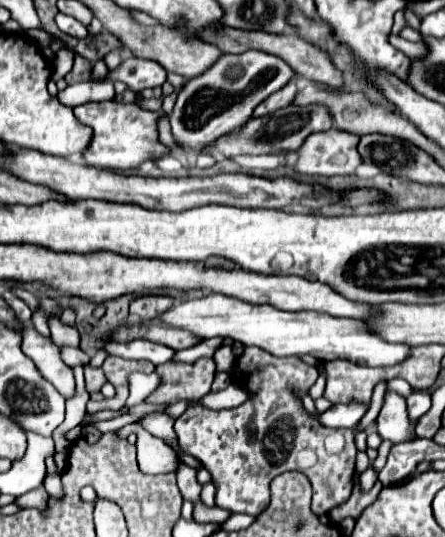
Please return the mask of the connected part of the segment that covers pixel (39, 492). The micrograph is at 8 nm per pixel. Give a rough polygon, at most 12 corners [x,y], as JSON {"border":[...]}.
{"border":[[36,488],[16,500],[22,508],[38,508],[44,512],[48,504],[48,492]]}

